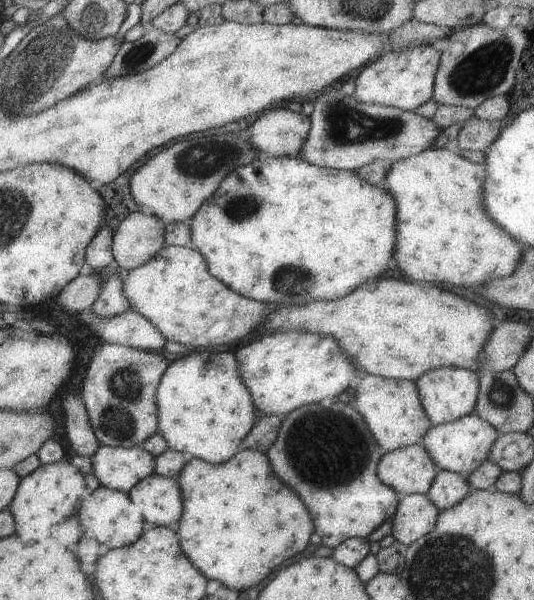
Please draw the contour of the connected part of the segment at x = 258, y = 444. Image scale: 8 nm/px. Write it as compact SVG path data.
M258 413L253 428L242 440L242 448L258 450L266 454L268 448L276 441L282 422L283 416Z

